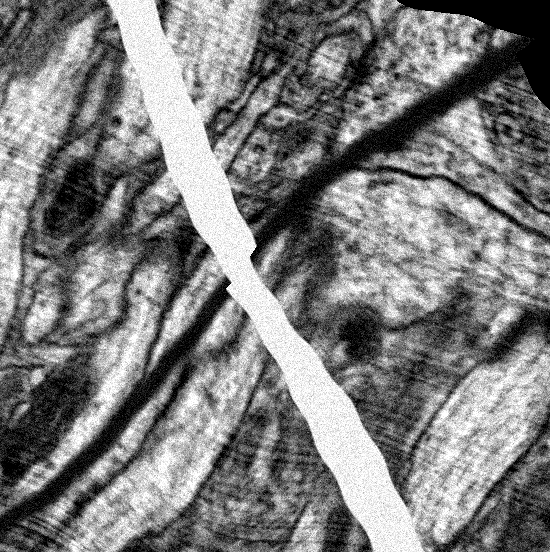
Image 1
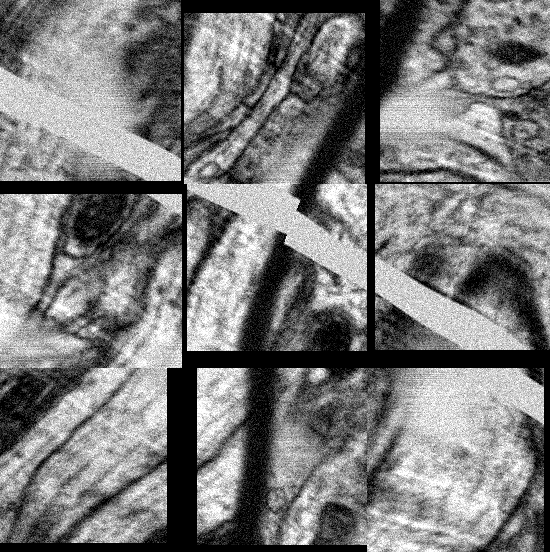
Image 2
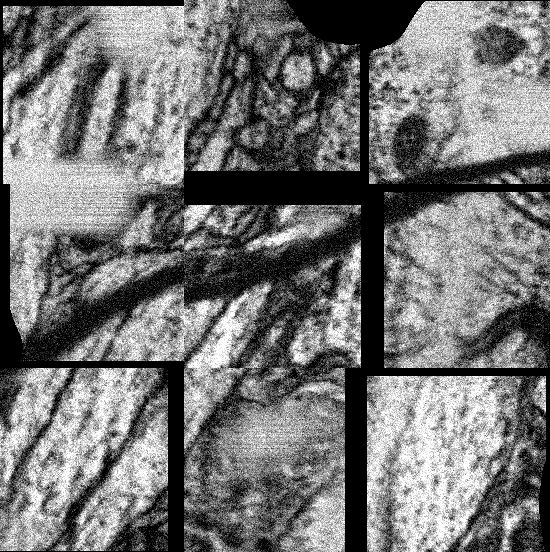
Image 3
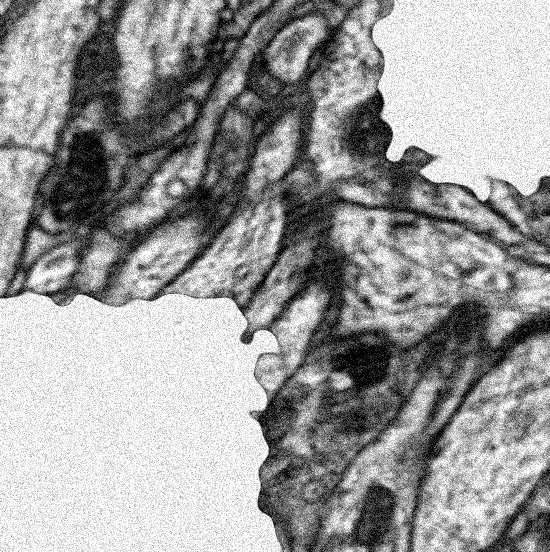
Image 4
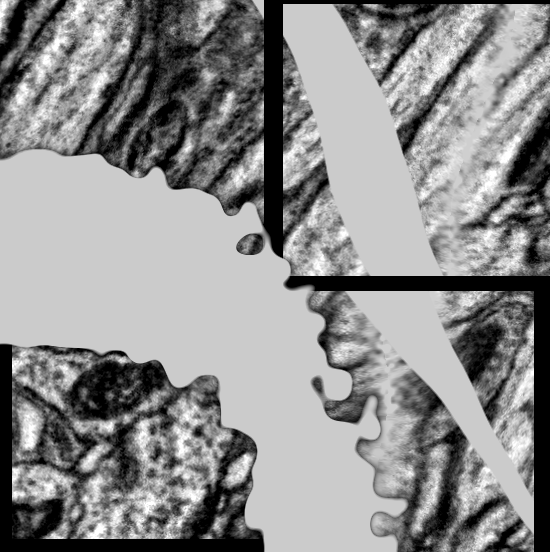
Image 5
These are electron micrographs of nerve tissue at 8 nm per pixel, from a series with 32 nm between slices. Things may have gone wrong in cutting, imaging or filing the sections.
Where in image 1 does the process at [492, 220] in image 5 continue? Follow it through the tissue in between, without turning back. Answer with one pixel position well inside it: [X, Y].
[49, 356]

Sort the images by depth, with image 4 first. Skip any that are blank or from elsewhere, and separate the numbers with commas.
4, 2, 1, 3, 5

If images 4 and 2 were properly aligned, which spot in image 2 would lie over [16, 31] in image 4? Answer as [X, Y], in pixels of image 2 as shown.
[42, 21]

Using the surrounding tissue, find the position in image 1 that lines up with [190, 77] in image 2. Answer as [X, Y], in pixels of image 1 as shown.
[129, 86]

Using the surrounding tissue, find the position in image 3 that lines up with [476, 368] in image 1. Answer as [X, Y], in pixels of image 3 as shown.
[461, 359]

